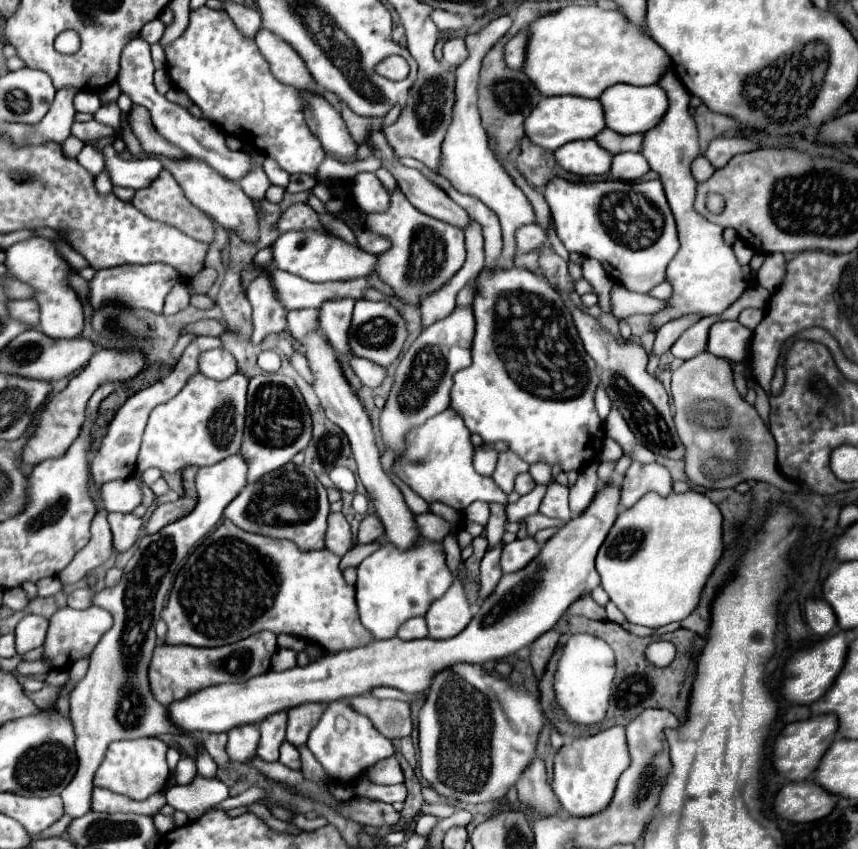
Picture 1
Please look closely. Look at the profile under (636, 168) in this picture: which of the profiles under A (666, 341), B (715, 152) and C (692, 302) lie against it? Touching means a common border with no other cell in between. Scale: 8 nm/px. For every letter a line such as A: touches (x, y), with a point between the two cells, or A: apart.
A: apart
B: apart
C: touches (646, 160)

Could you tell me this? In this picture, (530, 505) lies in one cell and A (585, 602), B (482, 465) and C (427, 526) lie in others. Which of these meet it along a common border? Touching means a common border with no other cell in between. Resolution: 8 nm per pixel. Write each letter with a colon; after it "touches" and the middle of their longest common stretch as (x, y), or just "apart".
A: apart
B: apart
C: apart

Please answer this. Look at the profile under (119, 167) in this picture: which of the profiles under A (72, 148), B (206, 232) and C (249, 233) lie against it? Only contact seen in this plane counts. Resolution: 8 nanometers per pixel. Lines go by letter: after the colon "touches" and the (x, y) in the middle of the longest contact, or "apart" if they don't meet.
A: apart
B: touches (153, 181)
C: touches (140, 159)

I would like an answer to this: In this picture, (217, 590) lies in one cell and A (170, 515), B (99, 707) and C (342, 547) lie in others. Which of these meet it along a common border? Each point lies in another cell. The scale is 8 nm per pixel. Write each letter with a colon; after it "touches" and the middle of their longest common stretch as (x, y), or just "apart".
A: apart
B: touches (202, 538)
C: touches (333, 552)

